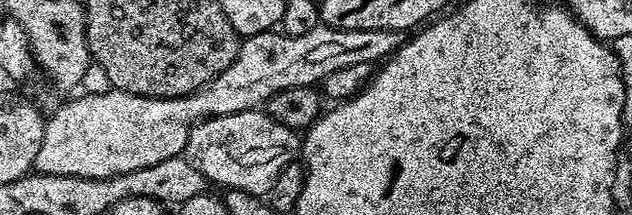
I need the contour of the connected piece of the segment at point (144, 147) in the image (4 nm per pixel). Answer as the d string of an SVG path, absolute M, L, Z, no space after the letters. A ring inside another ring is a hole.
M318 24L312 31L308 31L305 35L296 35L288 37L281 31L271 31L268 33L257 33L251 37L245 38L238 46L238 57L224 71L220 71L218 77L210 80L210 84L204 89L198 89L194 93L190 93L187 97L137 97L131 93L121 93L118 89L111 88L109 92L102 94L79 95L75 101L70 101L67 105L62 105L54 114L49 114L46 122L46 134L42 136L40 147L36 151L36 159L33 168L40 173L48 175L72 175L73 177L111 177L112 175L120 175L128 171L136 171L140 167L152 167L152 163L164 163L164 159L172 159L173 157L183 156L186 144L188 143L188 135L190 128L198 124L199 121L205 121L207 117L219 117L225 113L239 113L240 111L248 111L249 109L258 109L265 106L268 98L276 95L280 91L288 91L292 87L304 87L305 85L317 86L325 77L332 75L332 71L340 71L340 67L352 67L352 63L368 63L374 65L381 63L386 58L391 57L393 53L402 45L404 40L403 34L396 30L364 30L364 29L334 29L330 25Z

